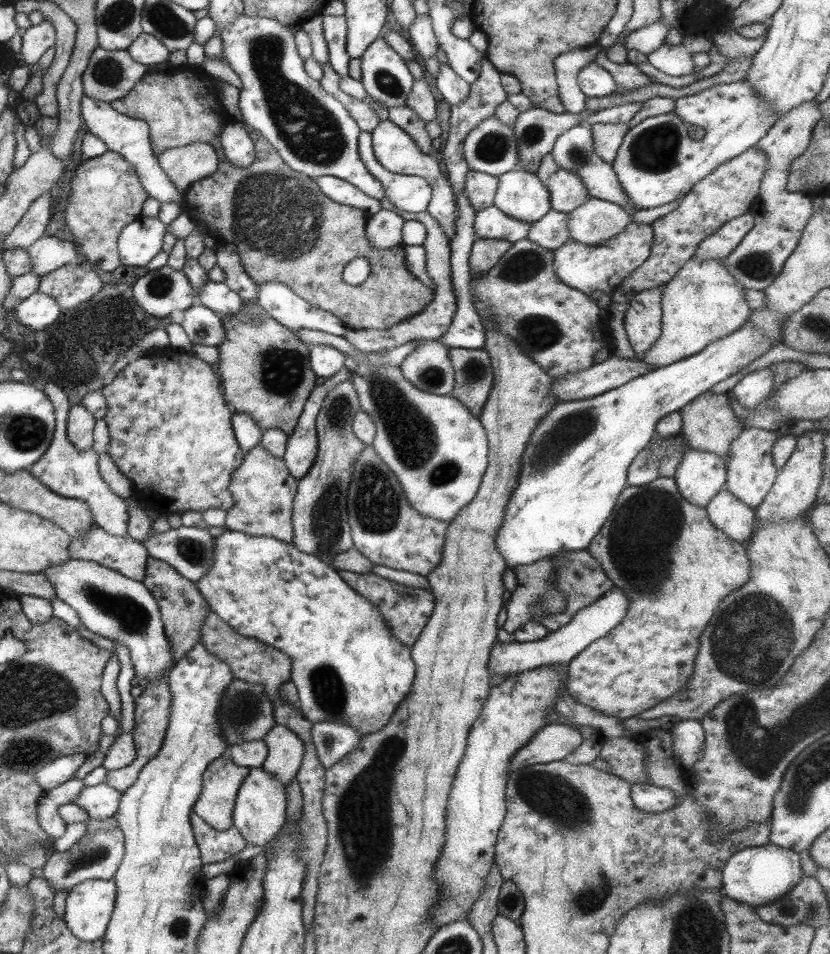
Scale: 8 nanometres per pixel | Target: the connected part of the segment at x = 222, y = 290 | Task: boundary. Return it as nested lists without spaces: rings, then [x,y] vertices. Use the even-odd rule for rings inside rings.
[[[205,280],[205,284],[199,288],[199,302],[217,316],[225,316],[236,313],[243,300],[231,290],[227,289],[224,282]]]

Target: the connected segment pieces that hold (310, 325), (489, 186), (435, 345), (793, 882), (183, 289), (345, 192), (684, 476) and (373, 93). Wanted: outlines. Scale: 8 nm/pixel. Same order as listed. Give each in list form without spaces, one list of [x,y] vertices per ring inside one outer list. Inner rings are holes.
[[[269,281],[255,286],[257,295],[253,304],[263,307],[273,320],[289,331],[317,330],[343,337],[348,330],[334,314],[310,306],[281,282]]]
[[[468,170],[465,173],[463,189],[475,212],[493,204],[497,183],[498,177],[484,172]]]
[[[422,341],[398,367],[403,378],[422,392],[446,396],[454,387],[448,346],[439,341]]]
[[[767,843],[739,850],[729,857],[722,871],[721,890],[727,898],[755,908],[779,900],[795,887],[801,878],[798,853]]]
[[[166,265],[147,271],[133,284],[133,298],[151,316],[163,318],[173,311],[185,311],[193,302],[187,278]]]
[[[318,176],[315,182],[317,182],[319,190],[334,203],[352,206],[367,214],[368,217],[381,210],[379,201],[369,198],[369,196],[357,190],[352,184],[334,176]]]
[[[686,448],[674,470],[679,494],[690,503],[705,508],[725,482],[726,468],[720,456],[711,451]]]
[[[381,34],[369,43],[359,61],[360,81],[372,100],[388,108],[405,105],[414,79]]]

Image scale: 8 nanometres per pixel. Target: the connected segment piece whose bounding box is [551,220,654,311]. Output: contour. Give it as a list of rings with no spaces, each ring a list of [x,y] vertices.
[[[630,220],[613,238],[597,246],[569,240],[552,251],[551,270],[565,286],[585,294],[605,311],[611,304],[613,290],[621,284],[621,280],[649,259],[653,235],[650,225]]]

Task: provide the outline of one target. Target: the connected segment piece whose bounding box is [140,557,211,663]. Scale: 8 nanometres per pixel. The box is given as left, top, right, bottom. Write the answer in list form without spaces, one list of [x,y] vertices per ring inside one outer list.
[[[148,557],[144,575],[140,581],[158,604],[165,638],[169,645],[170,658],[173,663],[179,662],[200,640],[202,618],[207,611],[211,610],[196,589],[195,582],[183,578],[165,562]]]

